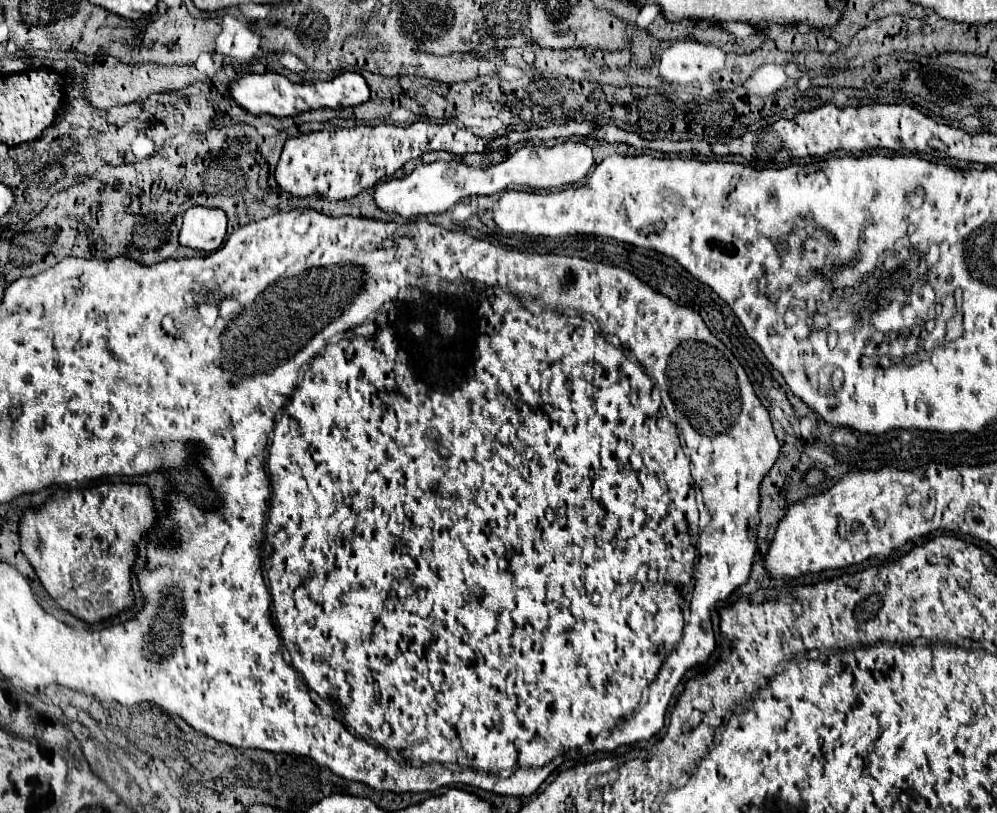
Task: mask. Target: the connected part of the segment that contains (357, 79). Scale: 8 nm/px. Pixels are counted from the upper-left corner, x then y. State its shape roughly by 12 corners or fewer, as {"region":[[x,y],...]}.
{"region":[[249,73],[227,95],[251,115],[293,117],[369,99],[359,73],[291,83]]}

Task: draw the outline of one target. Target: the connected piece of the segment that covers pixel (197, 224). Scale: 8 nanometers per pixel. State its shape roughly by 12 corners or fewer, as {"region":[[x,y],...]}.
{"region":[[191,207],[179,243],[217,251],[227,233],[221,209]]}

